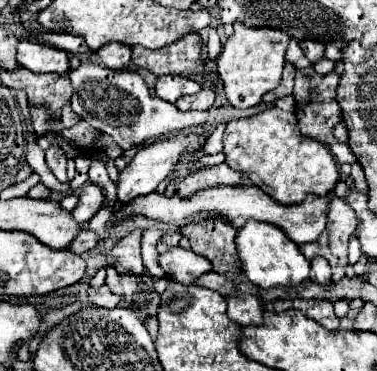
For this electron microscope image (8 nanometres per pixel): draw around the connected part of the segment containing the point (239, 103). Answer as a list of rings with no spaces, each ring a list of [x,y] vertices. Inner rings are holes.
[[[233,23],[233,35],[227,39],[217,59],[217,73],[223,79],[225,95],[233,107],[253,107],[269,89],[275,89],[279,85],[289,41],[291,37],[277,29],[247,29],[247,25]]]

